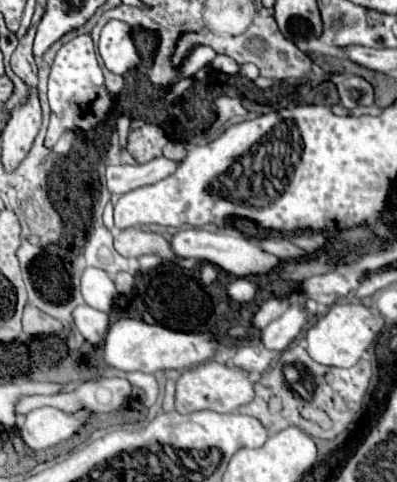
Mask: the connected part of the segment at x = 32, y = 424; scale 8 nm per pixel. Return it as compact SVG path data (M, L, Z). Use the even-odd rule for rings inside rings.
M43 406L27 414L21 436L31 448L45 450L71 438L89 420L89 416L91 412L87 410L81 410L77 414L63 414L57 408Z

